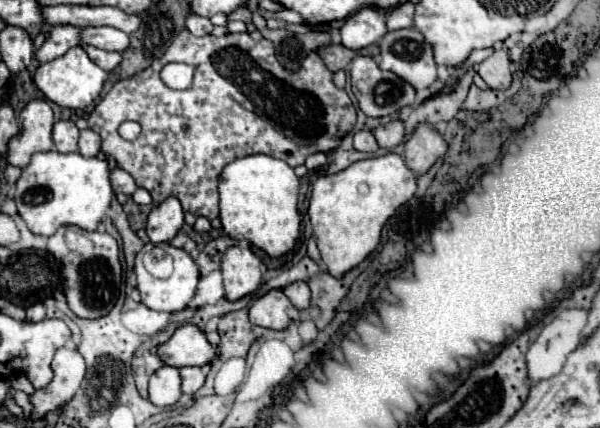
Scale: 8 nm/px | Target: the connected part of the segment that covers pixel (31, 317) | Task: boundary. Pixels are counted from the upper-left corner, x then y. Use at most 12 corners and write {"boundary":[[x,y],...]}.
{"boundary":[[42,302],[26,309],[31,323],[43,321],[46,312]]}

